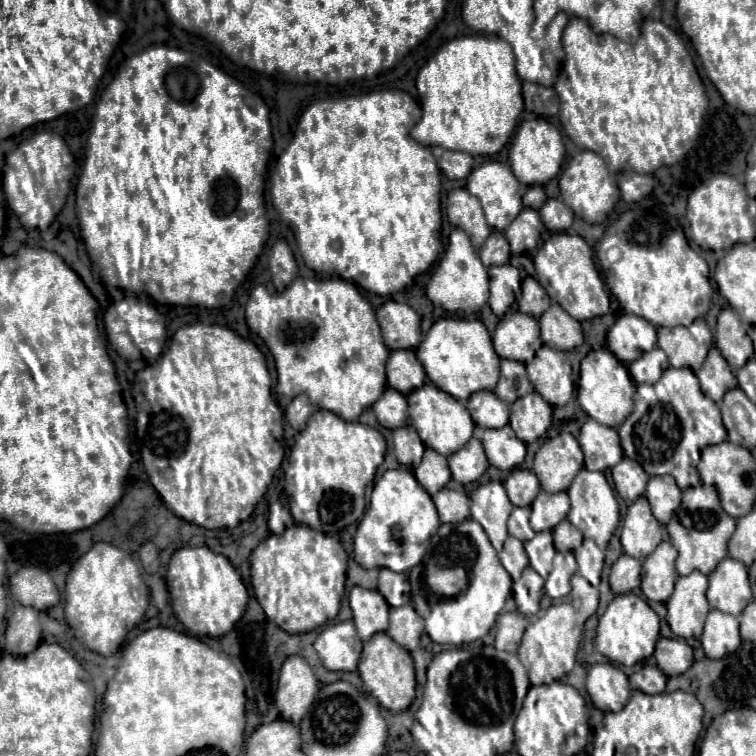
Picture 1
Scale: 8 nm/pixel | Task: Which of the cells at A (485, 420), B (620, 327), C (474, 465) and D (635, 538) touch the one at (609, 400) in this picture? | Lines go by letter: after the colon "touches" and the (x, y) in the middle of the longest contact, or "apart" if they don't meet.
A: apart
B: touches (613, 354)
C: apart
D: apart

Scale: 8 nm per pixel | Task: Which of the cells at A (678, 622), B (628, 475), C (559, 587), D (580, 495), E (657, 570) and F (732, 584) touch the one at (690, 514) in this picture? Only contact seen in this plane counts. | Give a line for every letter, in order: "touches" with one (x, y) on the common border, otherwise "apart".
A: touches (694, 570)
B: apart
C: apart
D: apart
E: touches (676, 556)
F: touches (716, 565)

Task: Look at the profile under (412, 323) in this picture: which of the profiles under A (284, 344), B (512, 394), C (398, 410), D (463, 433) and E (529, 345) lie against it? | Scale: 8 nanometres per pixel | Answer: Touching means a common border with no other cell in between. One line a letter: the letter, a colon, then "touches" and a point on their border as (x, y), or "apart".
A: touches (380, 330)
B: apart
C: apart
D: apart
E: apart

